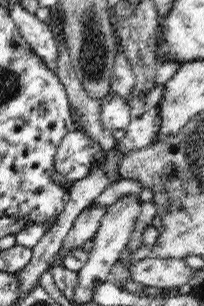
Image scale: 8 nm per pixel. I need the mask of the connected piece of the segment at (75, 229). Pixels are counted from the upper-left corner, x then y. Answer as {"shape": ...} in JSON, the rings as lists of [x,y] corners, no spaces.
{"shape":[[[94,202],[90,206],[86,206],[80,214],[76,217],[68,236],[64,239],[62,248],[57,254],[55,264],[60,265],[60,256],[64,252],[68,252],[70,248],[76,248],[76,246],[82,246],[84,242],[93,238],[93,235],[98,232],[101,220],[106,214],[108,206],[104,206]]]}

